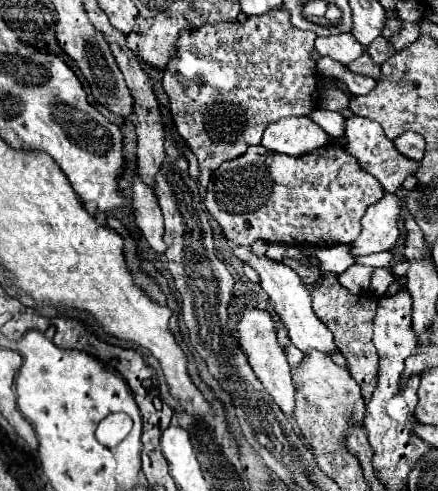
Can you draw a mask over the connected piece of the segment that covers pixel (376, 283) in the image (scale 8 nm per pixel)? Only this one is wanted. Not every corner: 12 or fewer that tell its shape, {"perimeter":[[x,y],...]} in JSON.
{"perimeter":[[375,268],[371,290],[383,296],[393,282],[405,282],[389,268]]}

